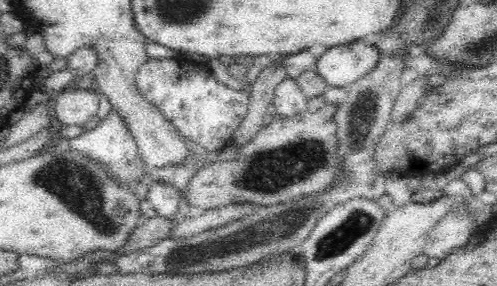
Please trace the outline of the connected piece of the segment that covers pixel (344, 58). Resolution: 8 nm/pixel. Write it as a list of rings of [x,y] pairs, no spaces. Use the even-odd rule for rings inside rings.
[[[351,42],[328,48],[314,69],[329,87],[346,87],[367,76],[377,65],[383,51],[371,43]]]

